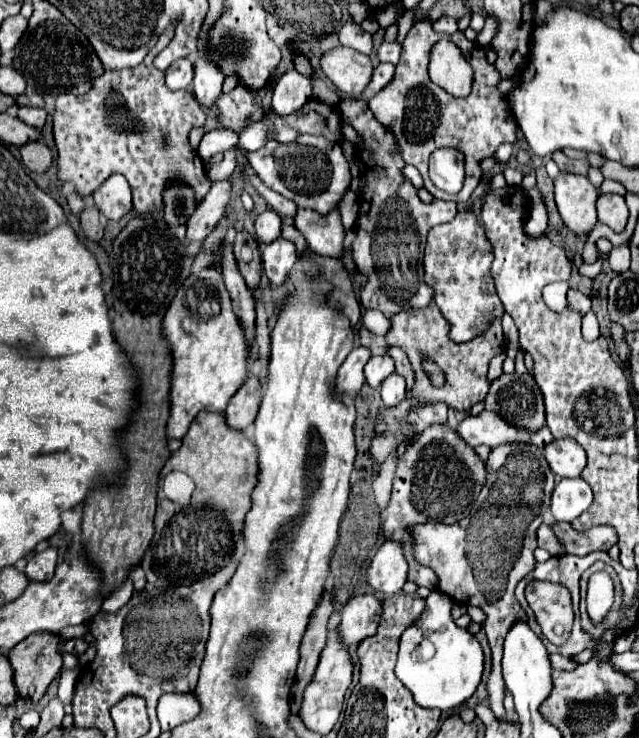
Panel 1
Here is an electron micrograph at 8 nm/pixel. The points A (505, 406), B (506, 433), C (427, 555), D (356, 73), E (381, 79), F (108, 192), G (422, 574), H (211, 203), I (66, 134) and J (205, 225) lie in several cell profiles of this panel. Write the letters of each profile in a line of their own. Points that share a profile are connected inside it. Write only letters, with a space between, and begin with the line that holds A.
A
B
C
D
E
F
G
H J
I

